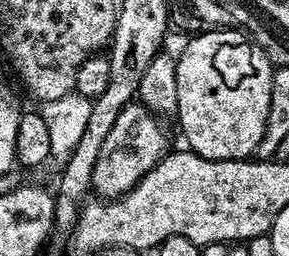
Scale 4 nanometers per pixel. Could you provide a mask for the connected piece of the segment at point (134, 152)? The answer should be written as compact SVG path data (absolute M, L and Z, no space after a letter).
M133 101L118 111L115 124L104 138L91 173L93 194L102 199L121 199L136 186L156 164L168 154L166 131L162 128L163 120L151 113L141 103Z

